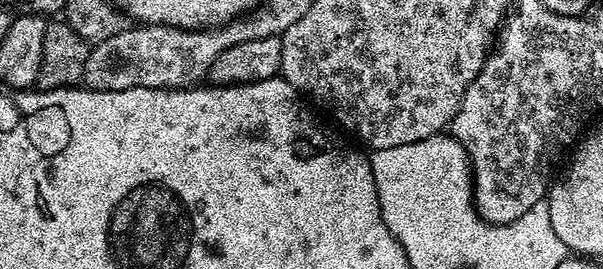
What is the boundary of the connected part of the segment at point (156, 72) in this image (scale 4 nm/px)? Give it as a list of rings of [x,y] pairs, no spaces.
[[[136,25],[118,37],[95,44],[89,50],[85,63],[82,83],[90,91],[125,91],[135,87],[146,89],[188,89],[201,79],[207,80],[208,70],[217,61],[218,55],[231,46],[244,42],[244,27],[220,27],[220,35],[200,35],[189,31],[180,35],[180,27],[161,27],[159,25]]]

